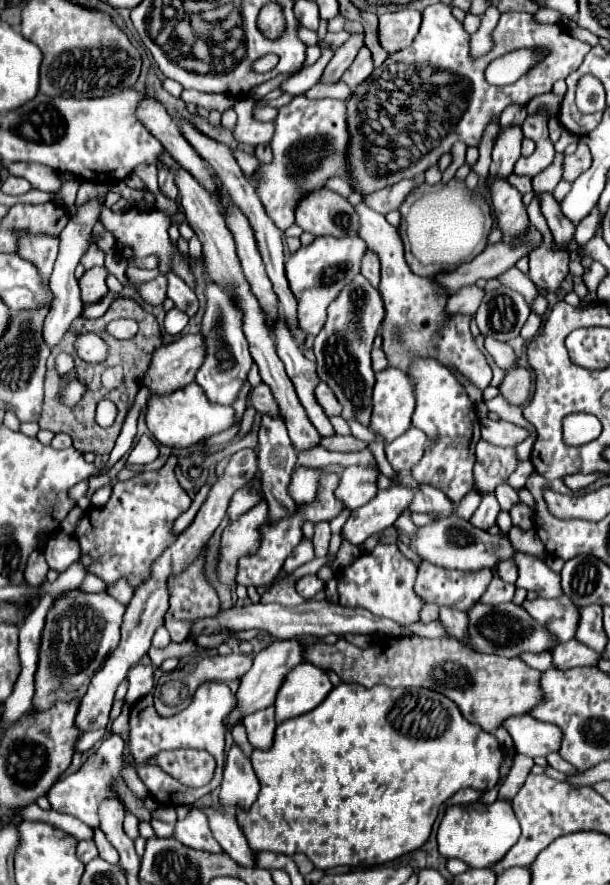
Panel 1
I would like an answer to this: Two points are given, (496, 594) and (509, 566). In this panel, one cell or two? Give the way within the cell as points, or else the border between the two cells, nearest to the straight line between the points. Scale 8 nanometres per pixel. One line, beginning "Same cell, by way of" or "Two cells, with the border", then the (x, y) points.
Two cells, with the border (498, 565), (498, 576), (500, 576), (500, 578), (505, 583), (515, 584)

